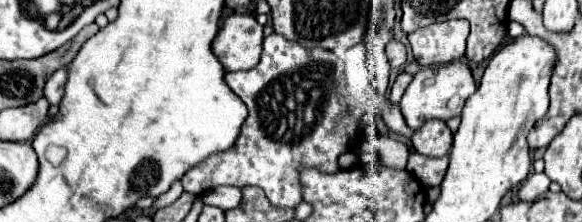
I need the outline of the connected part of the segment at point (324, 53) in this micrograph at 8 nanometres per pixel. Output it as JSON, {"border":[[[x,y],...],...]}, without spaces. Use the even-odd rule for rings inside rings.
{"border":[[[269,34],[263,40],[263,54],[261,62],[247,70],[247,72],[227,72],[225,82],[229,88],[247,104],[249,116],[241,126],[241,134],[233,148],[227,152],[219,152],[209,156],[207,160],[199,162],[195,168],[191,168],[185,178],[181,178],[181,184],[185,192],[191,192],[195,196],[221,186],[231,184],[237,188],[243,186],[259,186],[265,190],[269,202],[273,206],[297,206],[301,204],[301,170],[315,168],[327,174],[333,174],[339,170],[337,158],[345,152],[349,152],[355,144],[357,126],[359,120],[351,114],[347,106],[341,104],[337,90],[335,90],[335,62],[339,58],[329,50],[307,50],[299,46],[297,42],[289,42],[279,34]]]}

